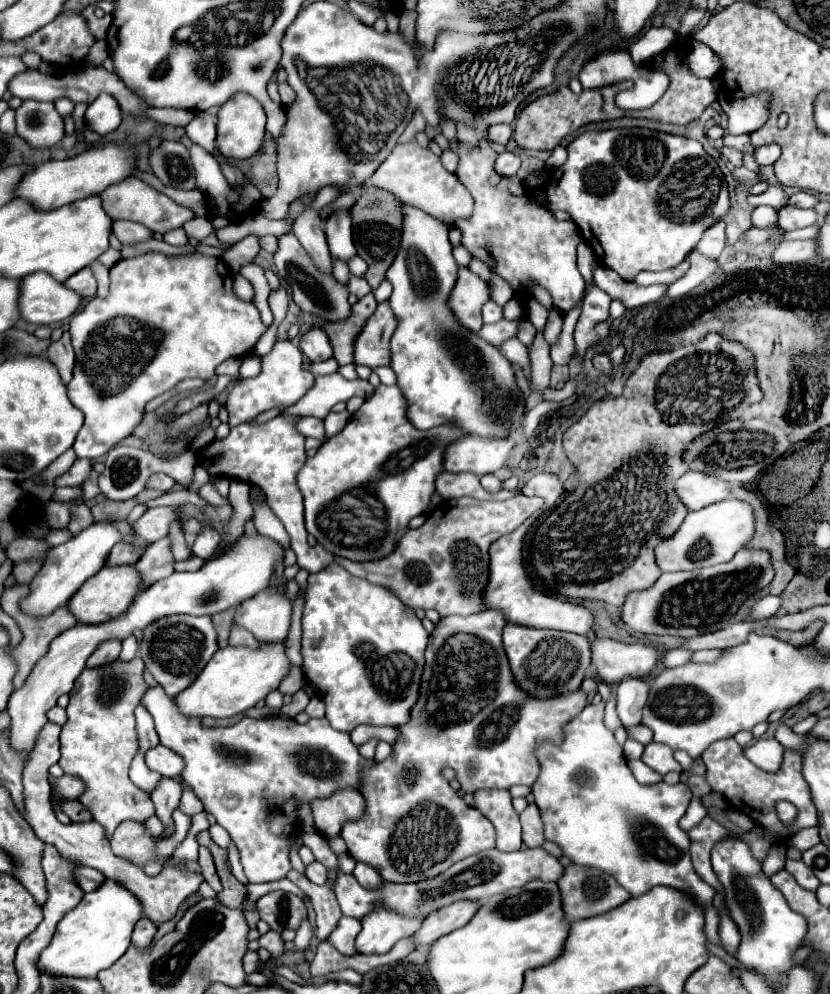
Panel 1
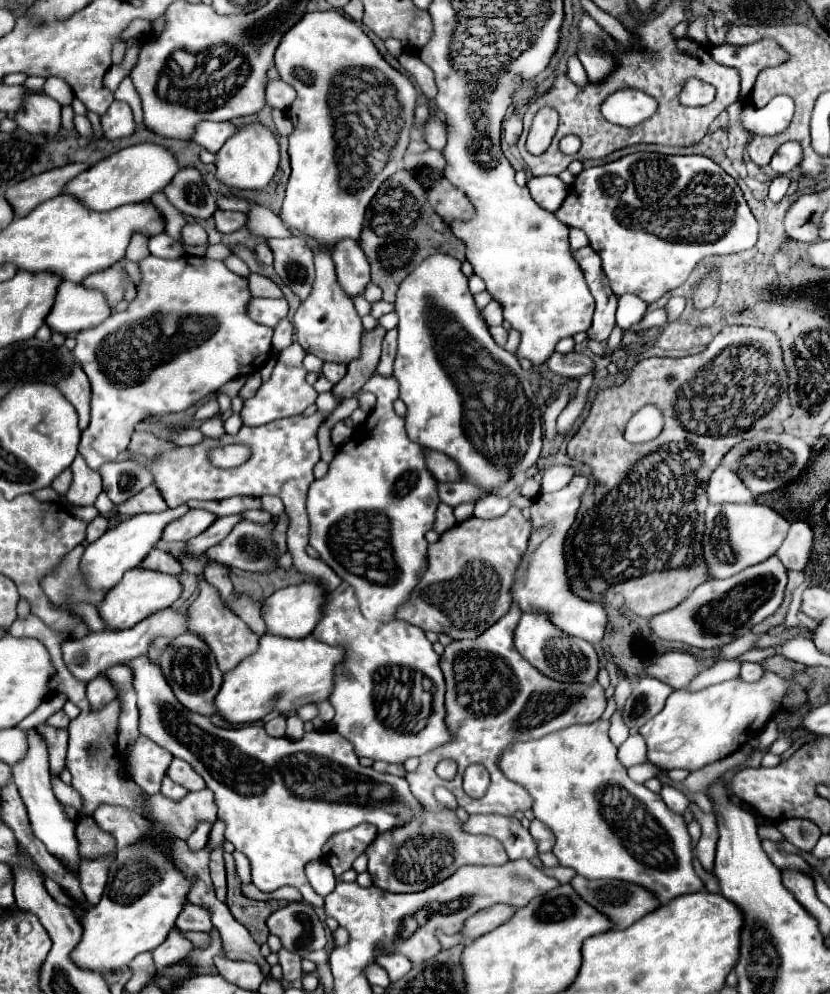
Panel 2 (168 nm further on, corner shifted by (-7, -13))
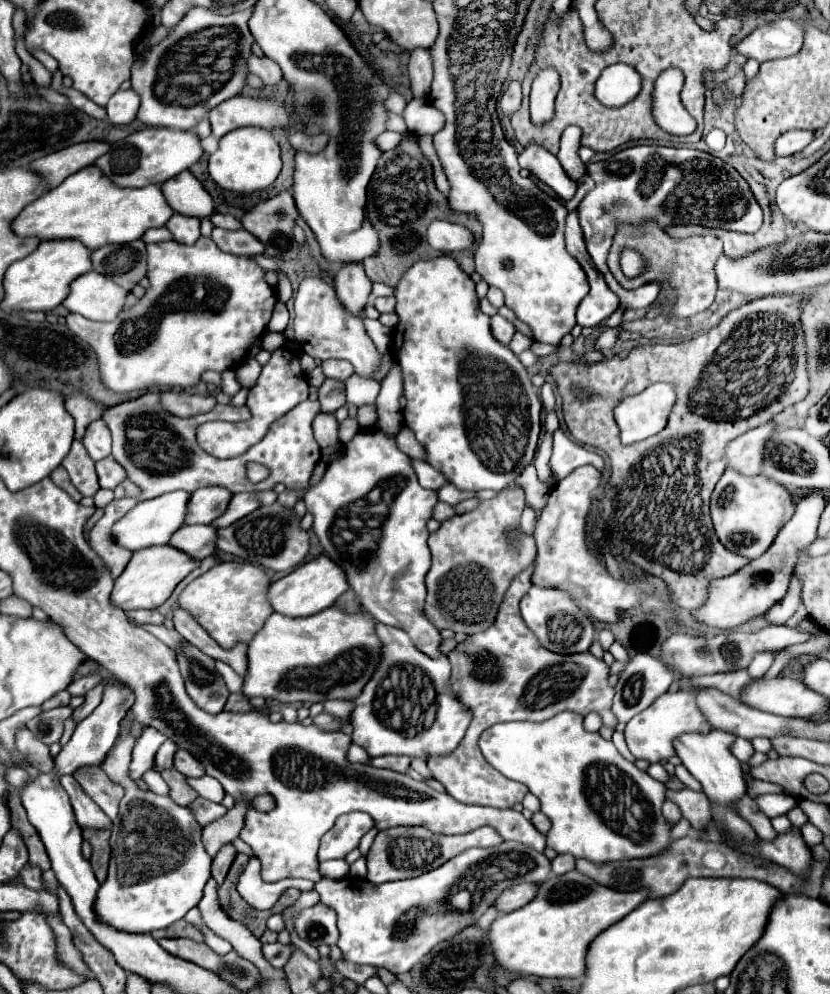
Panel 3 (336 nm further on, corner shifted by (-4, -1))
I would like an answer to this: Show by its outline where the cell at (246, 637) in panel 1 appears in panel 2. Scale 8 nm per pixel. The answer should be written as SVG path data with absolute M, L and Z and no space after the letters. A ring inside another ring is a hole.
M203 577L199 583L199 597L191 601L187 607L187 617L189 617L187 631L197 635L201 641L205 641L205 645L215 655L221 673L229 673L231 669L235 669L243 661L243 657L249 657L251 653L255 653L259 645L259 639L255 637L255 633L251 633L247 625L239 621L239 617L233 617L233 613L227 607L223 607L219 593Z

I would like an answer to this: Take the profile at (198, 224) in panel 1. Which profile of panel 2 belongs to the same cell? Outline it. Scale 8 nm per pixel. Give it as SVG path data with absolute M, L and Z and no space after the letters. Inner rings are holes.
M187 223L181 229L181 243L183 245L203 245L207 243L207 233L199 223Z

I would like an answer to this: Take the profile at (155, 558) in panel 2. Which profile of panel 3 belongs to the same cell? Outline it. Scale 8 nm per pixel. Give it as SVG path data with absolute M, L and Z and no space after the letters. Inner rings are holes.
M184 525L172 535L168 545L202 561L216 551L216 529L210 525Z

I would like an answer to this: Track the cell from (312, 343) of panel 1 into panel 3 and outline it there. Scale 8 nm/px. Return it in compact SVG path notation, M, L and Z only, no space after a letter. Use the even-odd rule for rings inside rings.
M328 359L322 363L322 371L326 377L332 377L332 379L340 379L340 381L346 381L354 369L348 361L340 361L340 359Z

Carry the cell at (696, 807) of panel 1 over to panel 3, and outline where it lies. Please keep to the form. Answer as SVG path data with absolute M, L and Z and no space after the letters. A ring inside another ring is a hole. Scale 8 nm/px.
M678 765L678 767L676 767L676 777L678 777L688 789L692 789L692 791L702 791L702 785L690 775L690 771L688 771L684 765Z

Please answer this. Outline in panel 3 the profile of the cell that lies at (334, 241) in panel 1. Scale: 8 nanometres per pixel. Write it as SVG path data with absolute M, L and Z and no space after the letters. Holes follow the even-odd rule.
M348 263L338 267L334 277L334 289L338 293L338 299L344 303L344 307L360 315L370 299L372 281L366 277L362 263Z

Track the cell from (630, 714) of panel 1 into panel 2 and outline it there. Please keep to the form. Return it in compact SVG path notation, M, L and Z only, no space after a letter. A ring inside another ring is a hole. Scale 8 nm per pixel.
M641 677L625 703L623 709L625 725L629 729L639 729L641 725L645 725L651 717L655 717L663 709L665 699L671 693L673 689L667 683L657 681L655 677Z

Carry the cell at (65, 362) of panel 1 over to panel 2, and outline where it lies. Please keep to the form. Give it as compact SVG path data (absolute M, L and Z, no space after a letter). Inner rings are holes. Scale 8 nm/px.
M75 367L75 373L67 377L67 381L59 381L57 389L63 393L63 397L75 407L79 415L79 429L85 431L87 427L87 415L89 415L89 401L91 401L91 385L87 375L83 373L81 367Z

